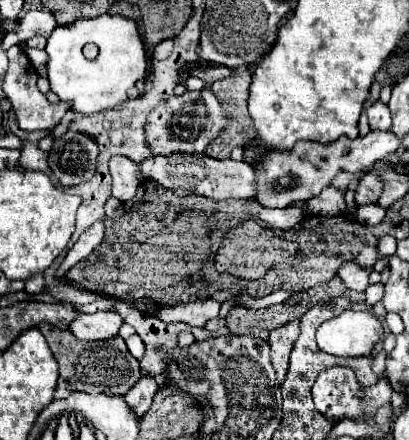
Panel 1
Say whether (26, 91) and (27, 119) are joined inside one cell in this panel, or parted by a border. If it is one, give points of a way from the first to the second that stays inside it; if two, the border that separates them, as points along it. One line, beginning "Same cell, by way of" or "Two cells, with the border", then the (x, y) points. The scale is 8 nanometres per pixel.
Same cell, by way of (33, 107)

